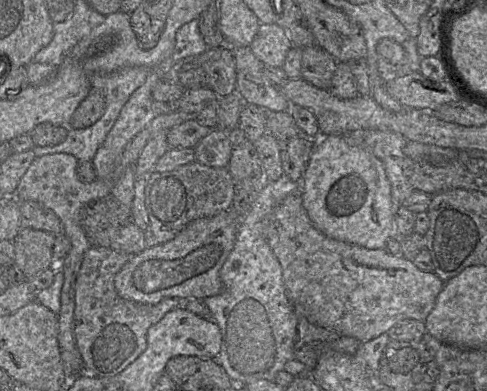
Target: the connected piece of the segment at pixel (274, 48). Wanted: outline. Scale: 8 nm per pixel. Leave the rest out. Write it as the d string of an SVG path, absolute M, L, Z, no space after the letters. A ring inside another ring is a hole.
M273 23L260 24L250 48L266 66L281 68L292 46L287 32L277 23Z

